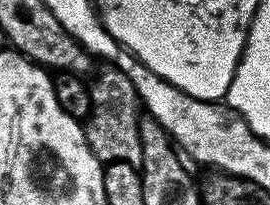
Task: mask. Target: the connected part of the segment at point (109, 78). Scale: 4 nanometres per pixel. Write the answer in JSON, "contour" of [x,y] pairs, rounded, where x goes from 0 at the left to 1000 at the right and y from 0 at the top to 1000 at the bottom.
{"contour":[[[389,317],[378,332],[374,351],[363,341],[341,371],[348,385],[326,410],[337,532],[307,600],[315,683],[337,746],[374,800],[481,795],[485,810],[519,820],[530,727],[515,668],[522,580],[507,561],[507,439],[500,415],[485,415],[485,376],[470,376],[470,356],[456,356],[437,327]]]}

